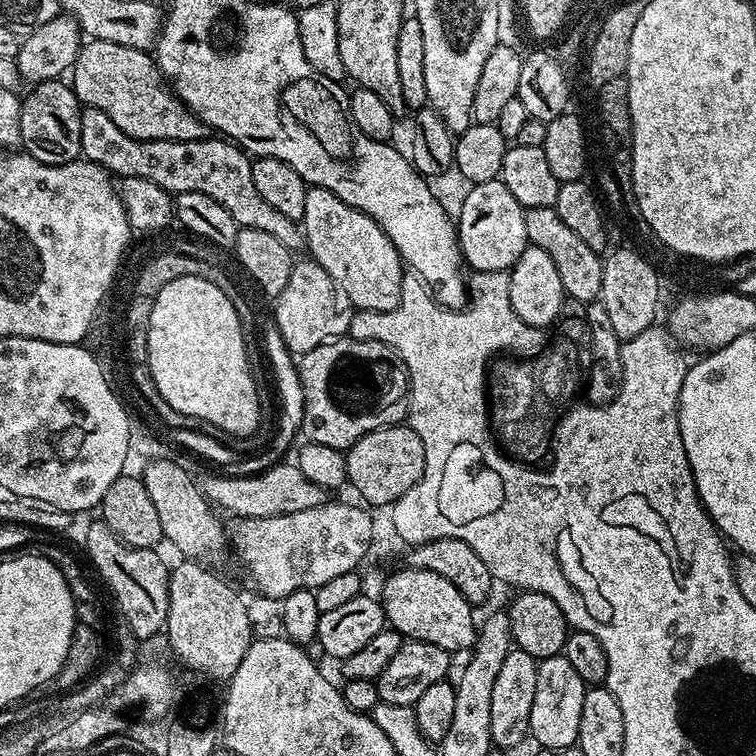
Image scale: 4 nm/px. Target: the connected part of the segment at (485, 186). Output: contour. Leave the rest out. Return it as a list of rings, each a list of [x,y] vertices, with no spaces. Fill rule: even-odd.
[[[499,178],[473,184],[467,190],[460,204],[460,220],[458,216],[455,221],[460,255],[472,272],[508,272],[530,247],[526,238],[526,210]]]

